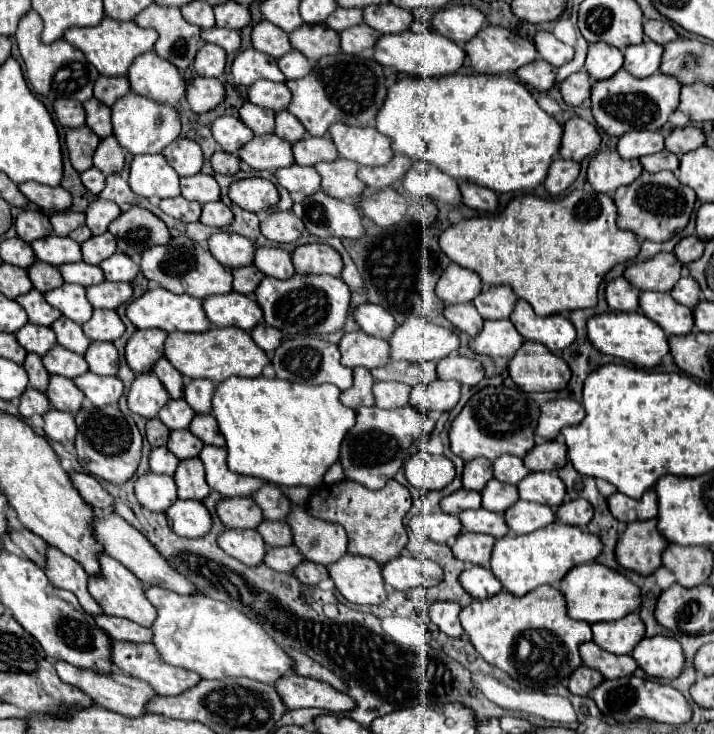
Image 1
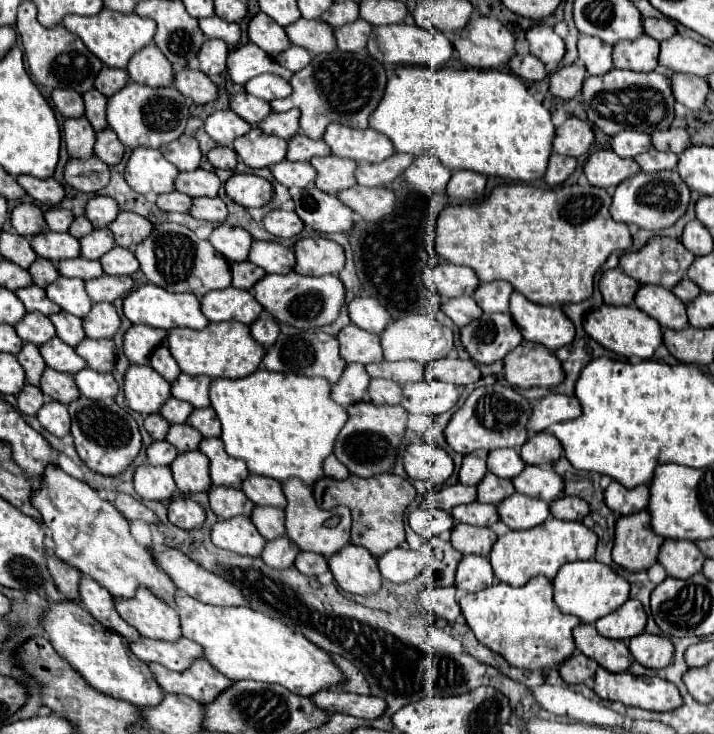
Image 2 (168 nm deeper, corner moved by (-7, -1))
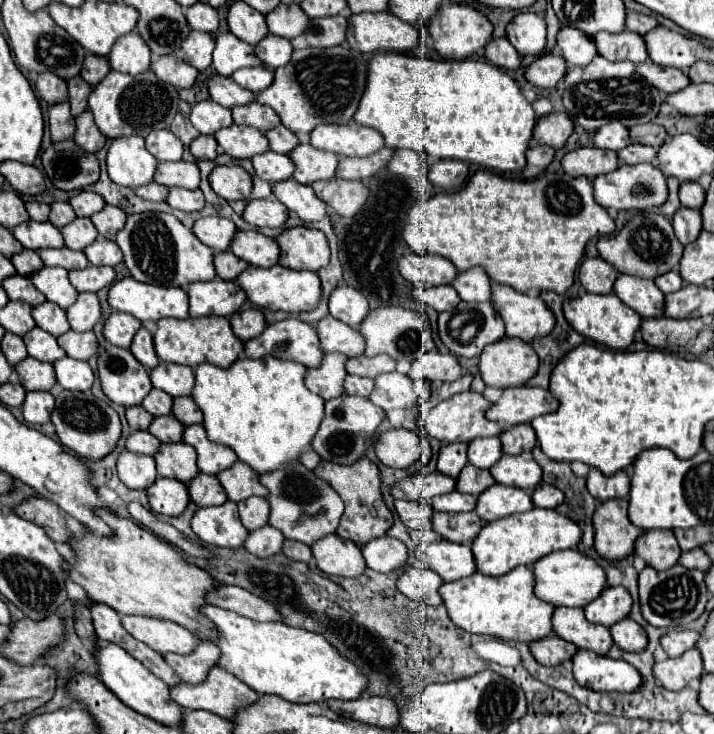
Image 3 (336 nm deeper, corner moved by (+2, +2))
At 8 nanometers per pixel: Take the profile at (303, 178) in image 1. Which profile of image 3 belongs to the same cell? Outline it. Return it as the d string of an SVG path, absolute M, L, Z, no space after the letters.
M266 150L258 156L254 156L250 162L254 166L254 172L270 184L274 184L278 180L286 180L294 172L294 162L286 154L276 154L272 150Z

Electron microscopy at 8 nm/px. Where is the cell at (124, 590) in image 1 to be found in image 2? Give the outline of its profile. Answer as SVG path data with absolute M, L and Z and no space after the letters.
M139 587L135 599L113 599L113 603L117 613L143 637L163 641L175 641L181 637L177 611L163 603L163 599L155 597L155 593L147 591L147 587Z

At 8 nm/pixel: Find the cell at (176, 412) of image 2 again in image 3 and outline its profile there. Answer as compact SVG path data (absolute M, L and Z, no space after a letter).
M150 390L150 394L142 400L142 406L152 416L166 416L172 410L172 396L168 396L162 390Z

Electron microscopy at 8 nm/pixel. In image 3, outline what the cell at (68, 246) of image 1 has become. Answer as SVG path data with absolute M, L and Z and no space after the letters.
M28 220L26 224L18 224L16 230L16 240L28 248L28 250L40 250L40 248L62 248L64 246L64 238L60 234L58 228L54 228L50 222L34 222L34 220Z

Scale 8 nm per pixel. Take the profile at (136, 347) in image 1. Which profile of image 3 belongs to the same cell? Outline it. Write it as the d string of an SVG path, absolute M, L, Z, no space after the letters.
M112 312L106 322L104 322L104 338L108 342L112 342L114 346L120 348L130 348L130 342L134 338L134 334L140 328L140 320L136 320L130 314L120 314L120 312Z

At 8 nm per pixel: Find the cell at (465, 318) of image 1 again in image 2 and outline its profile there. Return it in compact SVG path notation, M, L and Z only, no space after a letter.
M455 297L455 299L447 299L441 305L443 313L447 317L451 317L451 321L457 327L465 327L467 323L471 323L471 319L479 319L479 307L471 297Z

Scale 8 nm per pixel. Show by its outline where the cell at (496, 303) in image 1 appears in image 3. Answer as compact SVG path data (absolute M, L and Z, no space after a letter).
M470 268L466 272L458 272L454 278L454 290L466 302L484 302L490 300L490 278L484 268Z

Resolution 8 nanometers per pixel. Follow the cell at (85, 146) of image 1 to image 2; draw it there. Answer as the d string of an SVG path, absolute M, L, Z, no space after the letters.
M85 117L81 119L67 119L63 125L65 131L65 145L73 159L89 159L93 157L95 145L95 131Z

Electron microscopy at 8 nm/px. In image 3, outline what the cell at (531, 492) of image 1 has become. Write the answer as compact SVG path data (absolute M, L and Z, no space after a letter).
M502 456L494 468L490 468L490 474L496 482L506 486L522 488L524 492L534 492L534 488L542 482L542 468L532 460L530 456Z

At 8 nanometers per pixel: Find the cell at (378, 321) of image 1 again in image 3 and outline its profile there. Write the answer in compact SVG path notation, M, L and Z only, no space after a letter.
M340 286L340 288L334 288L334 292L330 292L328 310L334 318L346 322L352 328L358 328L358 324L370 312L366 298L356 288L350 288L350 286Z

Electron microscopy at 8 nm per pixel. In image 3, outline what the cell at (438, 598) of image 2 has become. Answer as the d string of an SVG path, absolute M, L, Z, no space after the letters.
M408 566L396 580L396 588L404 596L428 606L442 604L438 594L440 584L442 584L442 578L426 566Z

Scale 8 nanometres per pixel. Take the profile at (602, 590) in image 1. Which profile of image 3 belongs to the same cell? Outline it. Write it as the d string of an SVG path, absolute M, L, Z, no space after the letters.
M578 550L550 552L550 556L544 556L544 560L532 564L532 574L534 574L534 594L540 600L550 602L554 606L584 608L606 588L604 570L592 558L580 554Z

